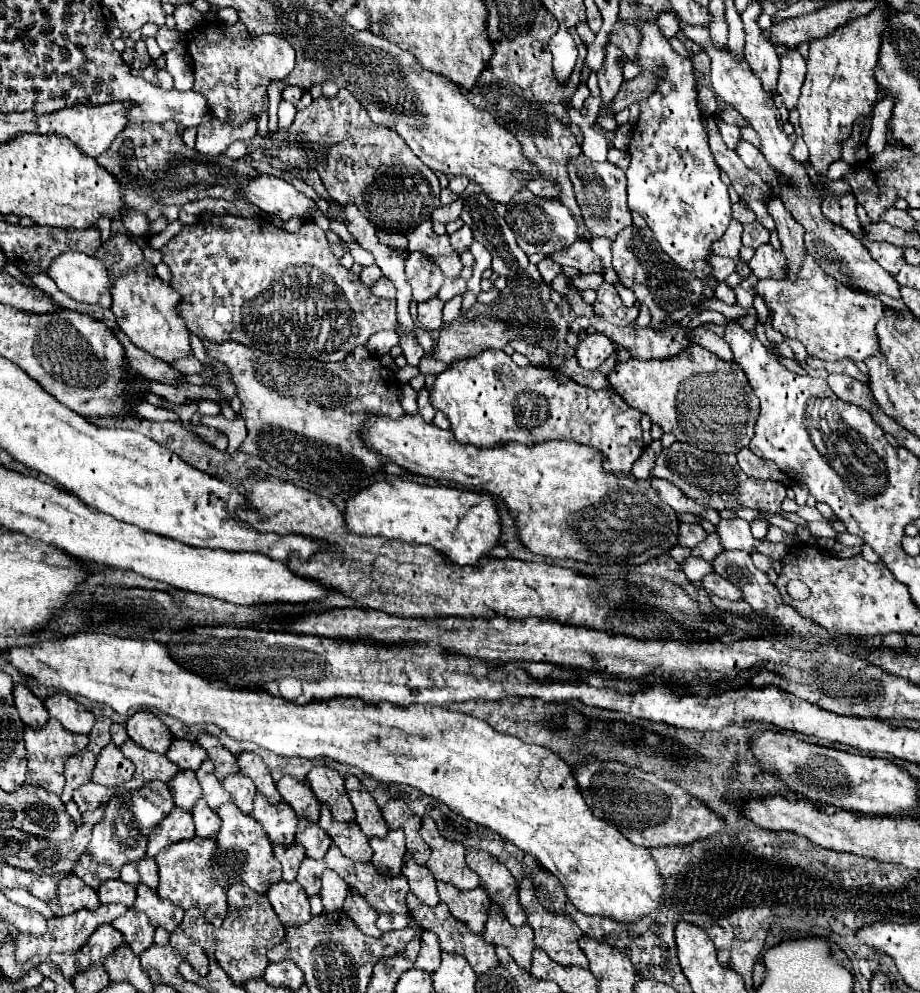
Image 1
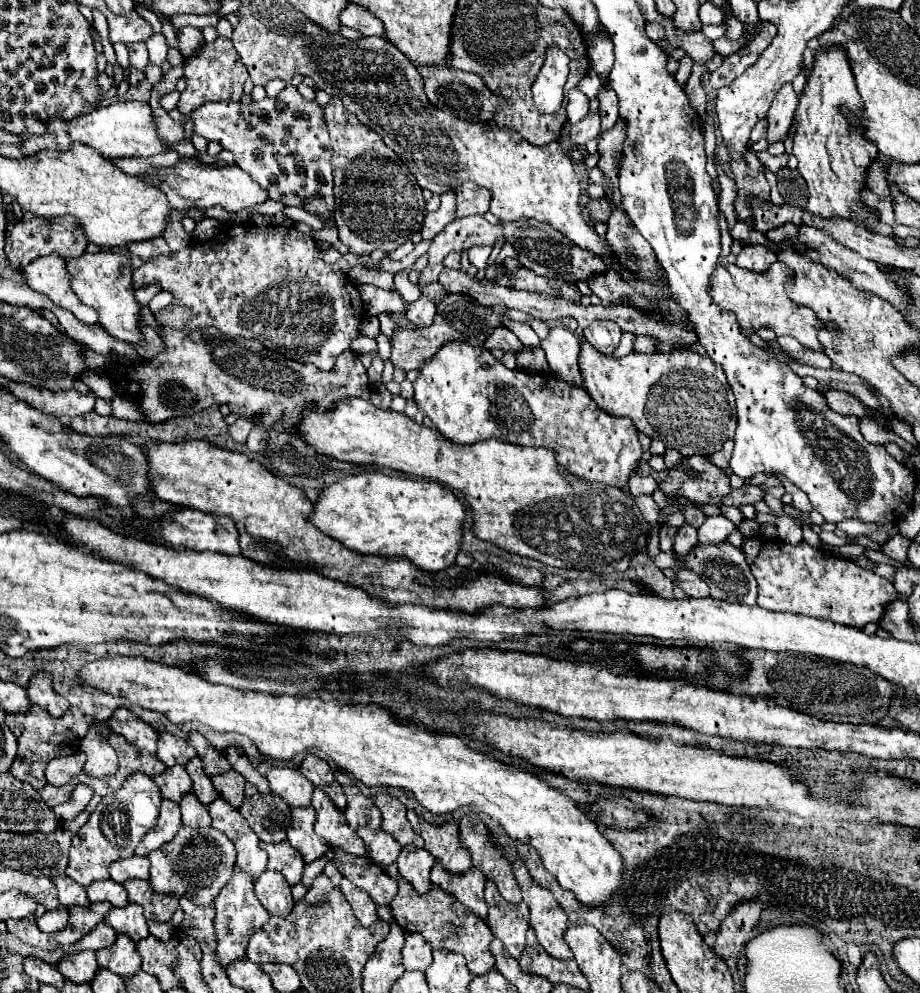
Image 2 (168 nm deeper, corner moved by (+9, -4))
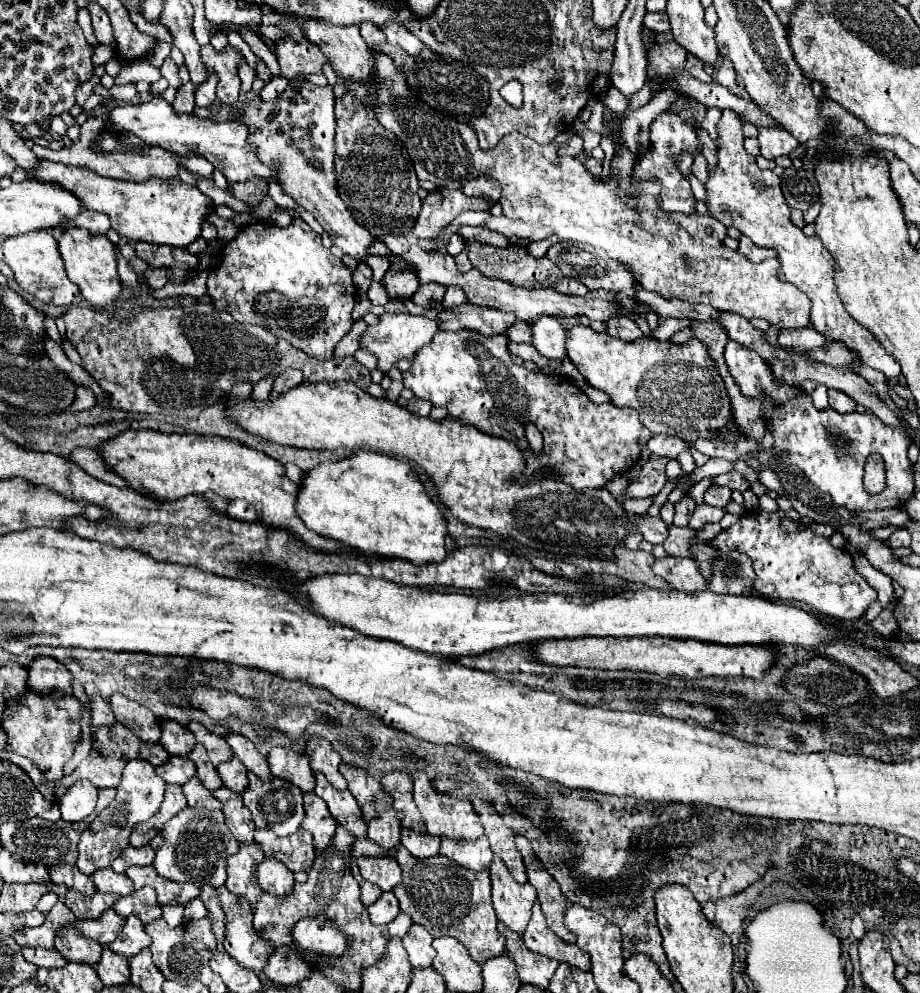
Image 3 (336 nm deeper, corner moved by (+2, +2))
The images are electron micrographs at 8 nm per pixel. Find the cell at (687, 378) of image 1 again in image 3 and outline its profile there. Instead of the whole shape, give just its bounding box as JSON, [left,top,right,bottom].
[566,324,732,444]

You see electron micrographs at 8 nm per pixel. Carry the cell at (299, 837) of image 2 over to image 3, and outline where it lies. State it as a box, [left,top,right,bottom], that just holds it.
[302,792,336,850]

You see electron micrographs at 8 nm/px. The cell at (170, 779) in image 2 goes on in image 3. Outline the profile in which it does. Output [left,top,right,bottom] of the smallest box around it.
[156,756,196,786]

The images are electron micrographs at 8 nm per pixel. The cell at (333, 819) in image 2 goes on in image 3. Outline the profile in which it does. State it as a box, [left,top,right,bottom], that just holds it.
[314,772,366,838]

